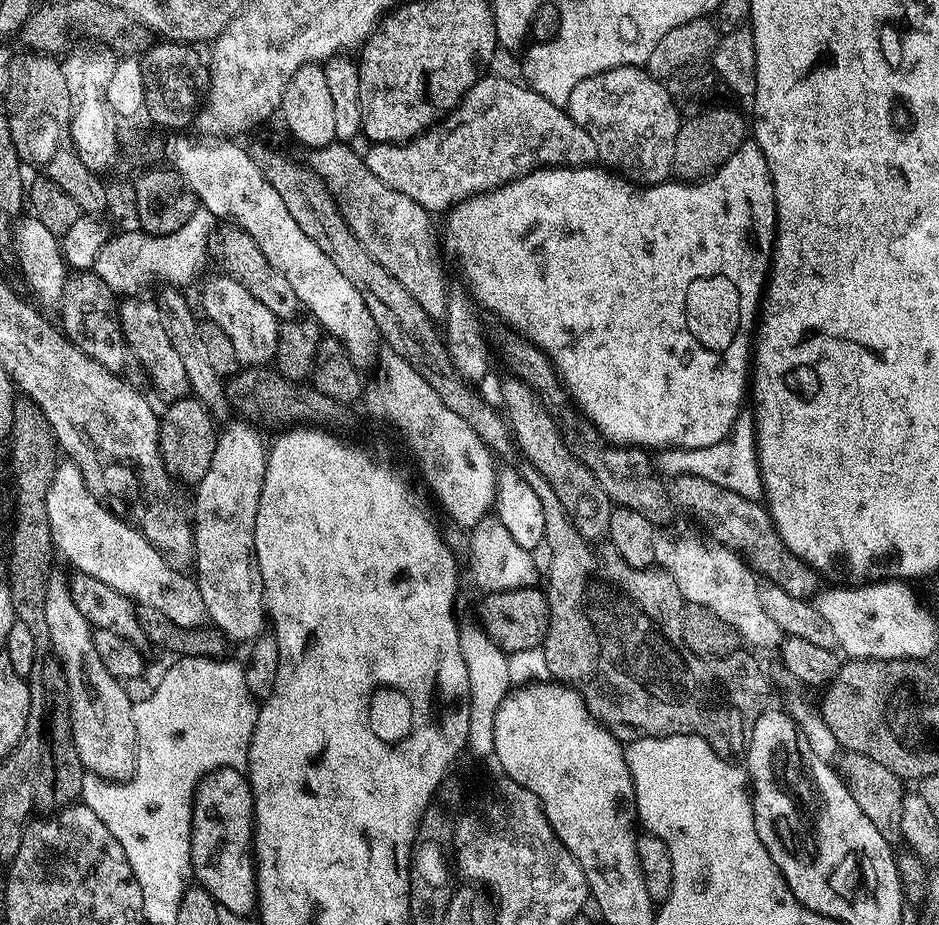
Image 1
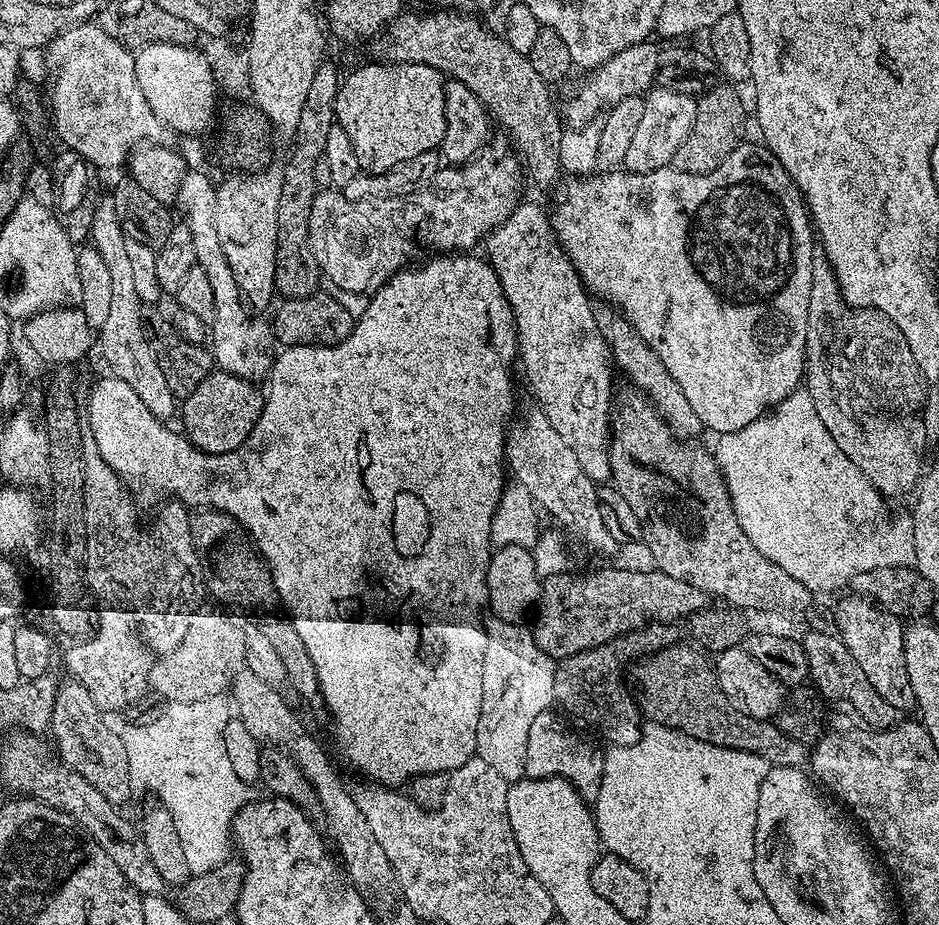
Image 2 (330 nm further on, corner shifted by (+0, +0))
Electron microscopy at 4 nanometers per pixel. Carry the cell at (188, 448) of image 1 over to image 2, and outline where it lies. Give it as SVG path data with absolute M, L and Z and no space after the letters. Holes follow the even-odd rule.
M214 370L182 401L183 435L195 448L215 456L238 450L238 446L246 442L250 430L254 430L264 408L265 393L256 388L259 387L253 381L239 380L234 374Z

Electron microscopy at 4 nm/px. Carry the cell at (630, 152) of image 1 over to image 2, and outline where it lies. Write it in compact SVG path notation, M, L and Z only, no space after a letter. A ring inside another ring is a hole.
M656 86L647 93L646 114L642 114L642 123L634 130L634 139L626 150L623 167L630 172L653 172L671 165L674 154L682 142L686 142L686 134L694 126L697 97L687 96L672 86Z

